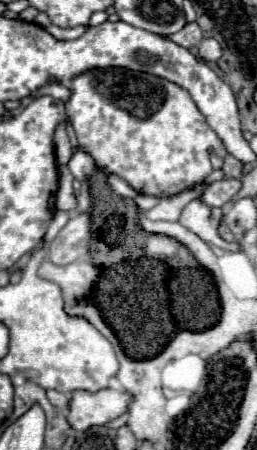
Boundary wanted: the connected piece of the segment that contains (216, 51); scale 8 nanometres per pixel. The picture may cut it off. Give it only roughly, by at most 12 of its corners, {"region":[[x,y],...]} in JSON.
{"region":[[204,38],[198,50],[204,60],[218,60],[222,48],[214,38]]}

